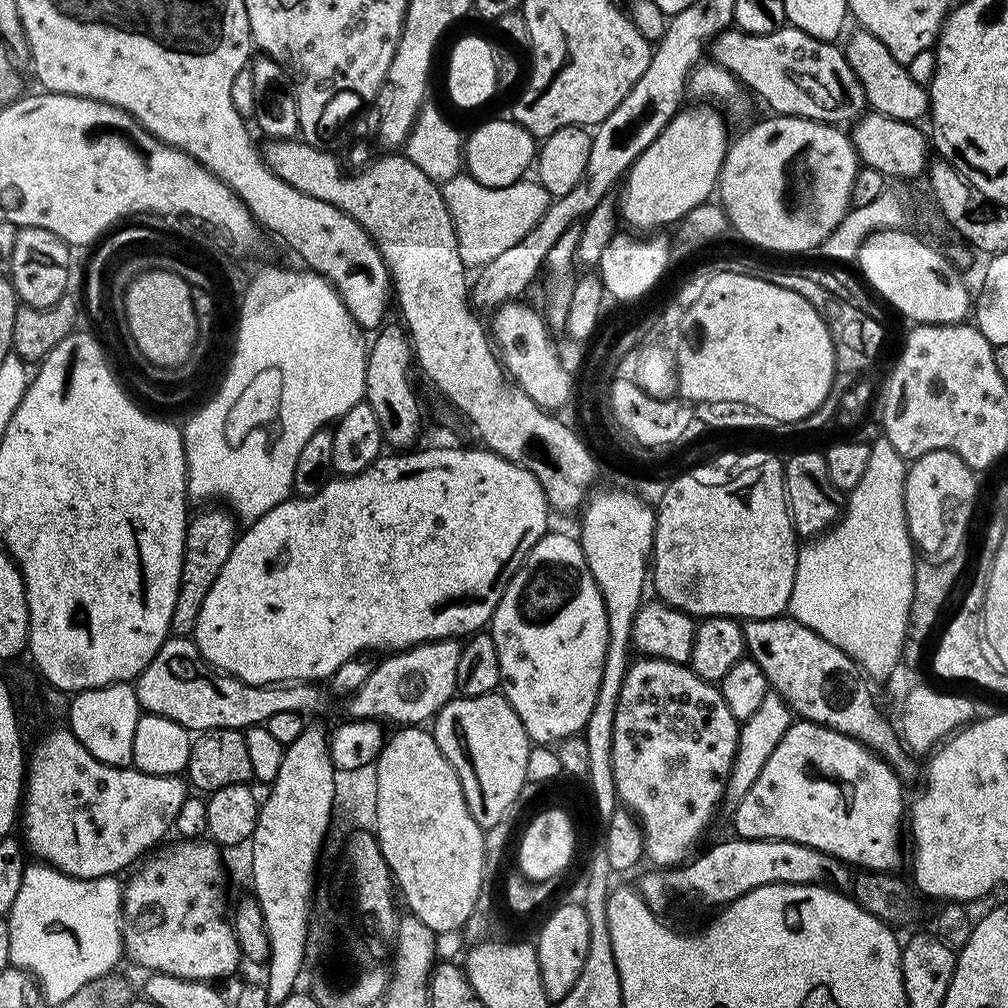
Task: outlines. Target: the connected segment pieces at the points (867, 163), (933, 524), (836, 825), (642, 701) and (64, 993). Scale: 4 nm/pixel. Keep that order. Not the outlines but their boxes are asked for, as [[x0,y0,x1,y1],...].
[[850,110,930,180],[904,450,977,549],[735,719,906,873],[613,656,740,869],[6,862,124,1006]]

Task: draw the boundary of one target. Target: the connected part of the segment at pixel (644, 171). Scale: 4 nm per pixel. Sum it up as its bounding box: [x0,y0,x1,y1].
[618,106,730,230]

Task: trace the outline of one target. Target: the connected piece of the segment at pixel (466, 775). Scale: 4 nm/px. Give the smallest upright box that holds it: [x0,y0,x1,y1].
[430,695,530,829]

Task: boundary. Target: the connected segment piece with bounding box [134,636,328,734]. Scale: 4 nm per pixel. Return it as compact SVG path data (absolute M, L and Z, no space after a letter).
M172 636L165 640L164 645L158 650L158 654L154 654L154 658L146 666L146 670L142 670L142 674L136 677L134 687L141 709L143 709L147 715L170 718L170 722L178 722L178 726L188 729L189 733L192 734L199 734L206 730L214 730L215 728L238 728L247 730L257 726L264 726L267 725L270 718L274 718L274 714L290 714L291 712L296 712L298 715L308 718L311 717L311 712L320 712L328 704L327 698L324 697L323 690L320 689L323 687L316 682L293 682L290 684L247 684L246 682L242 682L238 678L228 675L227 672L220 671L219 668L213 668L212 665L208 663L207 658L198 650L195 639L185 638L183 636Z

